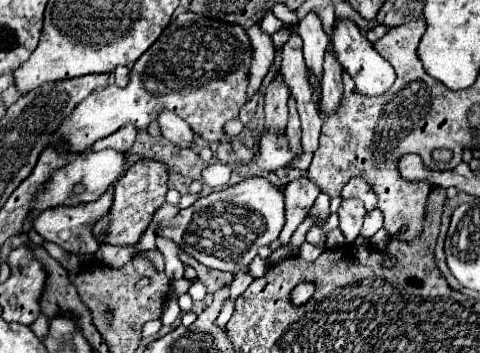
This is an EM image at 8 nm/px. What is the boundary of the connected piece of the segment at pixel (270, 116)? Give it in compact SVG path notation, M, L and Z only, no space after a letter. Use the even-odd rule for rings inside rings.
M272 82L272 84L266 86L266 94L264 94L266 130L286 128L288 98L290 98L290 90L288 90L288 86L284 82Z

